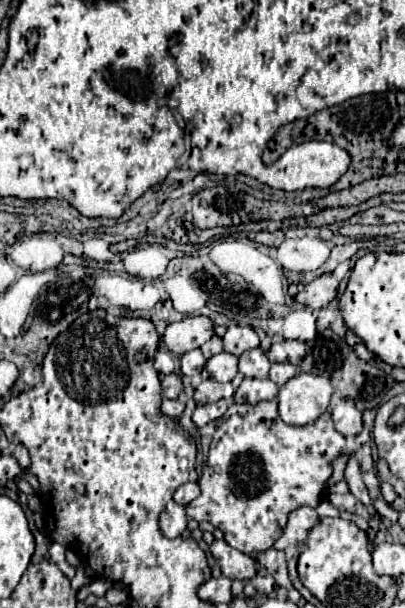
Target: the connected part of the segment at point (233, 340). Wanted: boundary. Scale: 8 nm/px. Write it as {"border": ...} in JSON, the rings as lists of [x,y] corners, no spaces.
{"border":[[[238,324],[228,326],[226,334],[222,336],[222,342],[224,342],[224,350],[234,356],[240,356],[246,350],[258,348],[260,344],[258,334],[250,326],[238,326]]]}

